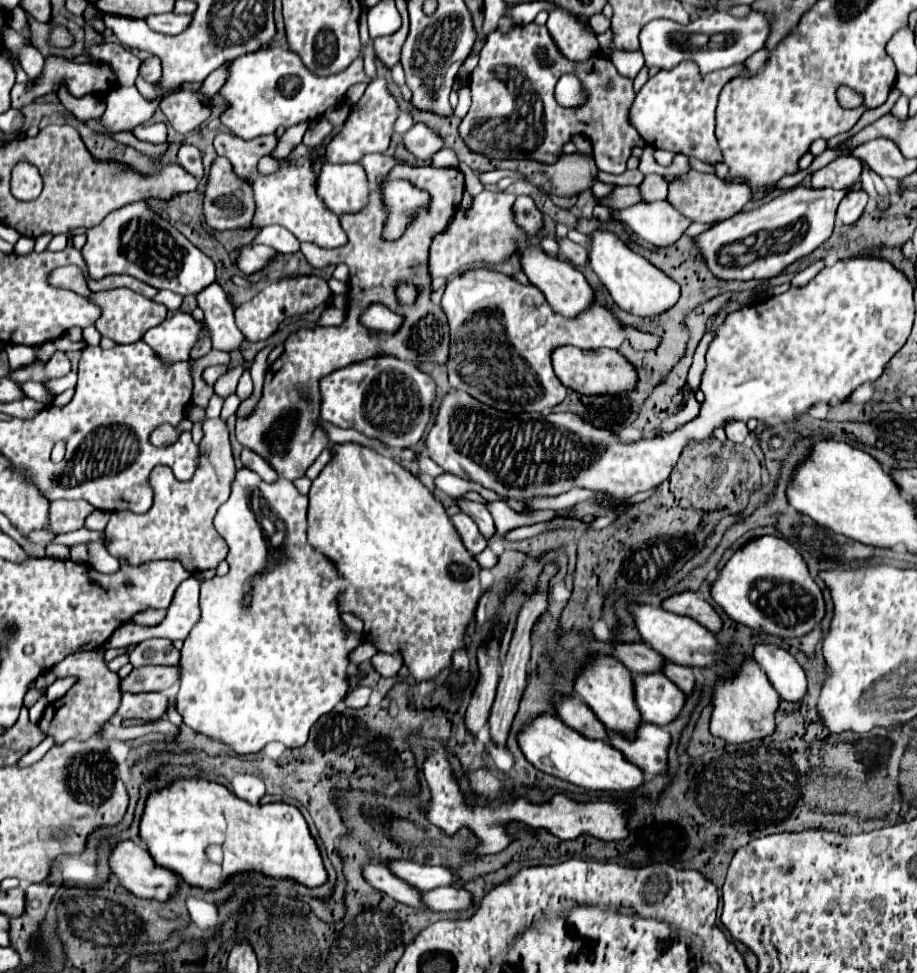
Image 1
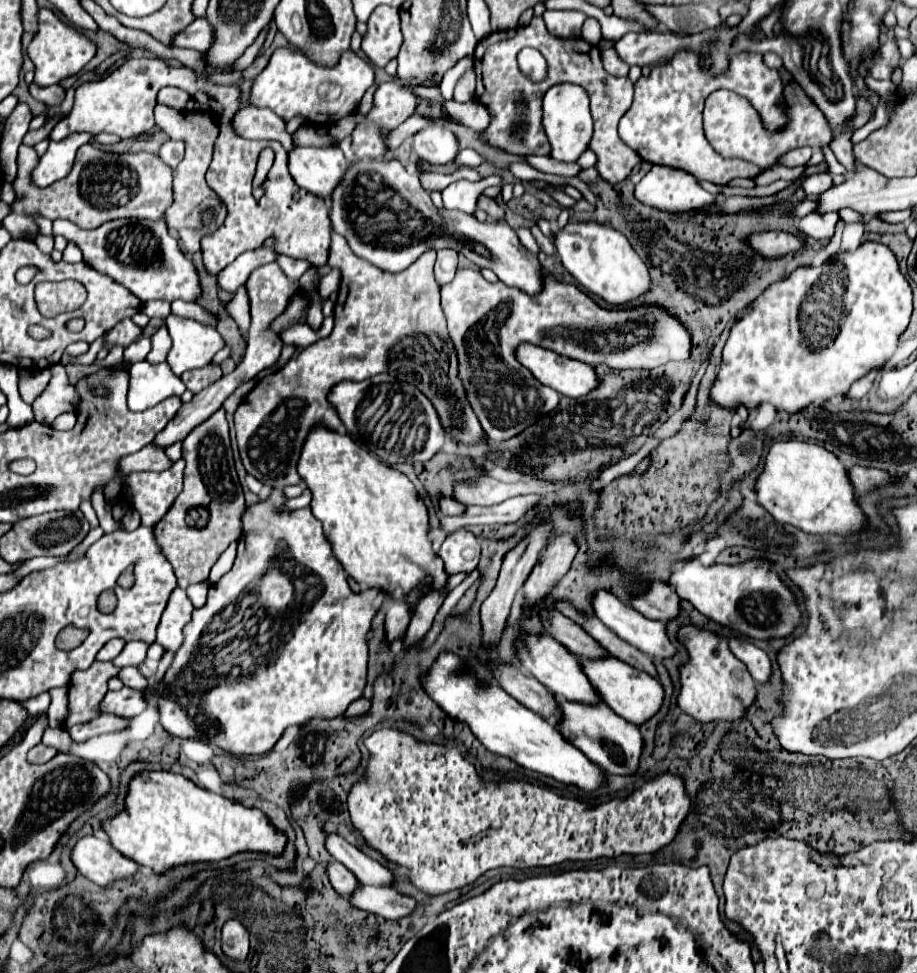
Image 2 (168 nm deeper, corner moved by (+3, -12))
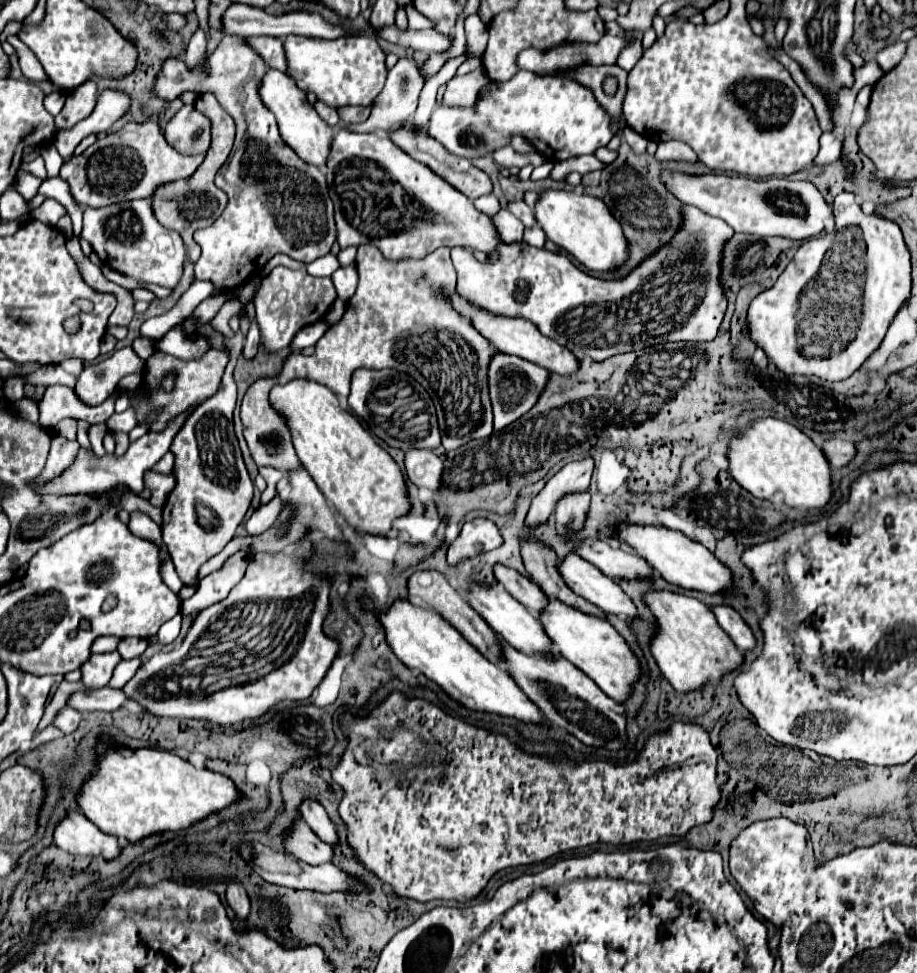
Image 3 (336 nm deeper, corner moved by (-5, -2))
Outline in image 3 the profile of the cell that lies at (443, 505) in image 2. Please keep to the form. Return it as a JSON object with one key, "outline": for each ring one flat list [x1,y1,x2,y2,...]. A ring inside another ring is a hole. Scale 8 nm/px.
{"outline":[[407,450,405,452,405,472,409,482,417,486,427,486,433,492,443,488,443,460,431,450]]}

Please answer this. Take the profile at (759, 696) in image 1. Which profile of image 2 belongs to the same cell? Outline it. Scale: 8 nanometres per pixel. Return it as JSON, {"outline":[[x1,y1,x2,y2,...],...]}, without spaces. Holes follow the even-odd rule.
{"outline":[[681,626,677,640,687,648,687,660,679,666,679,710,697,722,743,718,743,710,755,700,755,682,745,664,729,652,727,640,699,626]]}

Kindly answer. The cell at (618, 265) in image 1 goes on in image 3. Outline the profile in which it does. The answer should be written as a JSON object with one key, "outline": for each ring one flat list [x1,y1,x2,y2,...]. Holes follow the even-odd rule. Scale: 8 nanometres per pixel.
{"outline":[[547,190,539,196,535,218,545,230,547,238,559,248,565,248,587,270,605,272,611,270,611,266,625,266,629,258,629,242,623,234,623,226,619,220,615,220,615,216,611,216,609,208,599,198,577,192]]}

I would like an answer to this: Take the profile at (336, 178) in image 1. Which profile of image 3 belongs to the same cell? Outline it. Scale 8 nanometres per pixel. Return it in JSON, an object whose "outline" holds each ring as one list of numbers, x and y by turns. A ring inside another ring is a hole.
{"outline":[[267,70,267,74,263,76,263,86,261,86,259,94,263,98,263,104,267,104,267,108,275,114,277,124,279,124,279,132,281,132,283,140,295,150,295,154,311,166,317,166,317,168,327,166,327,160,331,154,331,140,335,136,335,130,319,118,315,108,307,102,305,92,297,88,295,80,291,80,285,72]]}

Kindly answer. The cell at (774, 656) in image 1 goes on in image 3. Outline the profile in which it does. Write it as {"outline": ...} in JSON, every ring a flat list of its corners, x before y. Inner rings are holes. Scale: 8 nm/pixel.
{"outline":[[715,606,713,608,715,618,719,620,719,626,727,632,727,636,735,642,735,646,743,652,749,652,757,646,757,640,753,636,753,630,747,626,747,622,729,606]]}

